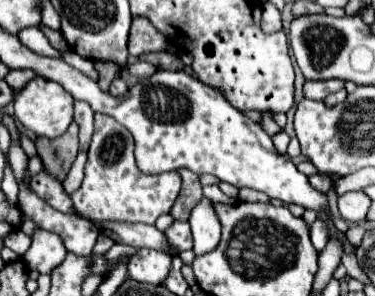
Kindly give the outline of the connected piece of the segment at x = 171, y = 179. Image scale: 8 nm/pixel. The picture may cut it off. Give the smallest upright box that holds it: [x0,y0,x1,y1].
[72,113,182,225]

